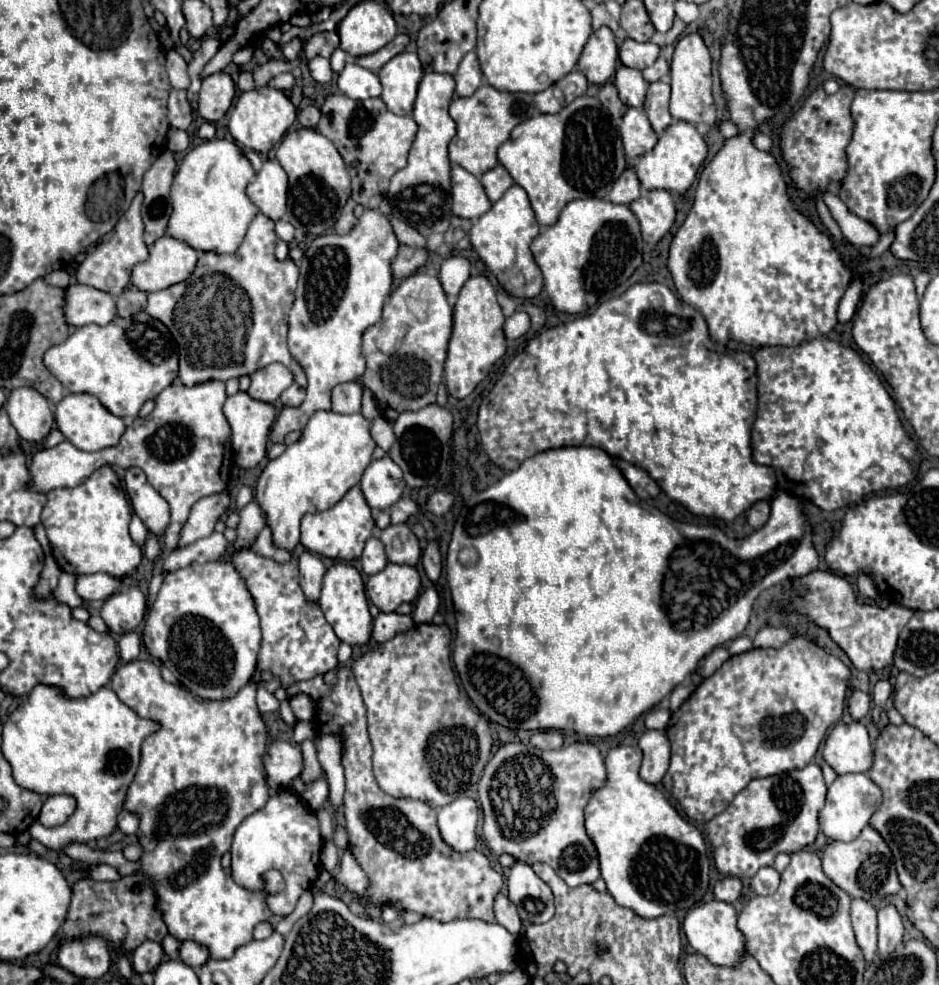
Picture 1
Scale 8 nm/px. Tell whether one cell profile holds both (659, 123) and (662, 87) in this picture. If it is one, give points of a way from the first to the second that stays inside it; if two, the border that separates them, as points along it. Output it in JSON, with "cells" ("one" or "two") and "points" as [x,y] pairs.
{"cells":"one","points":[[662,97]]}

